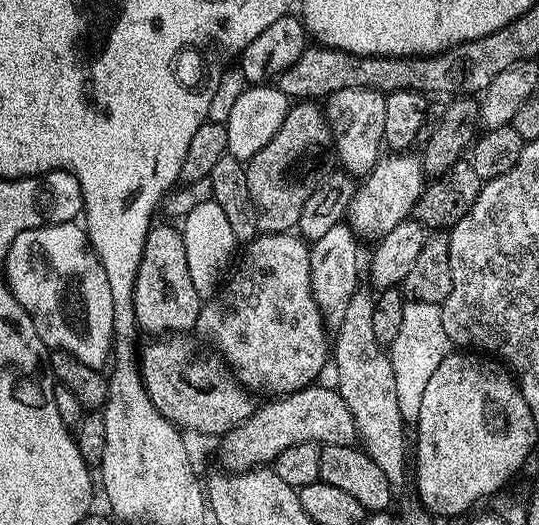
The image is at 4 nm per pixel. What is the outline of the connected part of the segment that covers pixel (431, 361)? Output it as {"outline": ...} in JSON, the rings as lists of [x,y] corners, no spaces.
{"outline":[[[410,300],[403,306],[400,334],[388,347],[392,370],[396,374],[396,398],[400,398],[400,414],[407,422],[417,421],[424,386],[435,373],[437,366],[452,352],[448,334],[444,334],[442,310],[437,304]]]}

